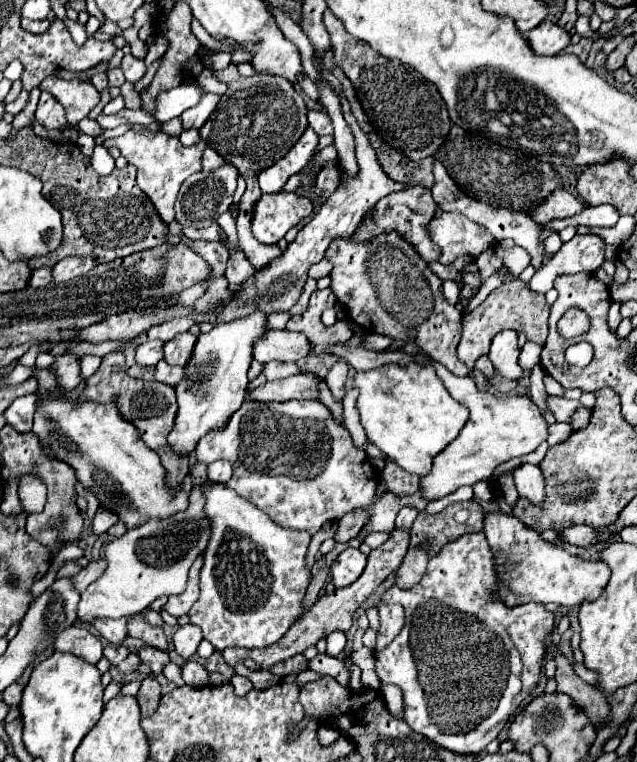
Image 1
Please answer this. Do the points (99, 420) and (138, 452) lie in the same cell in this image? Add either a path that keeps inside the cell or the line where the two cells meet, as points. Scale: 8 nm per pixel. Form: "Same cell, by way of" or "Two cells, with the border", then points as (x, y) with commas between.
Same cell, by way of (118, 437)

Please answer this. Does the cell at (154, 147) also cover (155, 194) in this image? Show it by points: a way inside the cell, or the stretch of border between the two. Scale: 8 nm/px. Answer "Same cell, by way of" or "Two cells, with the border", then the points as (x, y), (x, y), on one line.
Same cell, by way of (152, 165), (153, 194)

